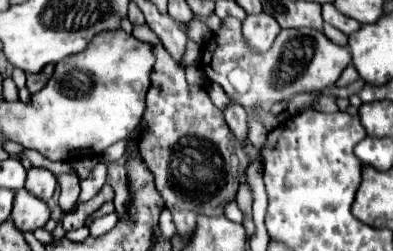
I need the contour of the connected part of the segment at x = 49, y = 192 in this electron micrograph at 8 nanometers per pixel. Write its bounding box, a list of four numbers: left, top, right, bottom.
[25,168,57,202]

